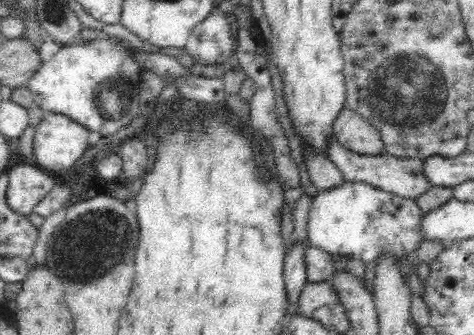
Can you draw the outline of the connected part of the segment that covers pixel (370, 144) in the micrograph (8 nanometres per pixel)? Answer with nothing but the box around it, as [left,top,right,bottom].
[331,104,385,155]

